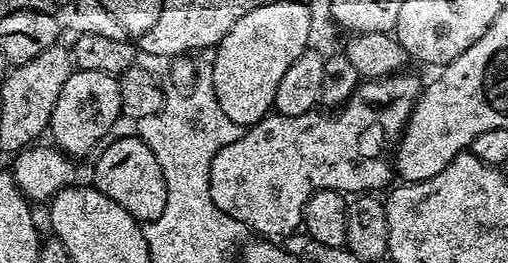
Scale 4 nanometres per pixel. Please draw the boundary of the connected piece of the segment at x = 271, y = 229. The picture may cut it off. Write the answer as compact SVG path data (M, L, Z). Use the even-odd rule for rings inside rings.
M388 74L382 80L367 80L360 83L356 90L351 93L350 99L346 101L331 117L322 116L319 110L312 110L301 114L300 116L280 116L278 114L268 114L262 120L257 121L255 124L250 125L237 138L235 142L230 142L225 145L220 152L212 158L212 165L209 166L209 194L212 196L214 204L214 211L222 214L224 217L230 218L236 225L242 226L244 224L247 228L252 228L255 234L263 238L286 238L292 234L300 231L303 224L303 214L306 210L307 199L311 197L314 192L319 192L322 188L337 191L340 194L371 194L377 189L386 189L392 183L391 176L393 177L393 164L389 159L389 148L387 152L387 139L391 135L394 137L396 134L402 133L403 129L407 126L407 119L411 117L411 112L415 109L415 102L419 98L421 91L421 83L415 76L407 76L408 74Z

